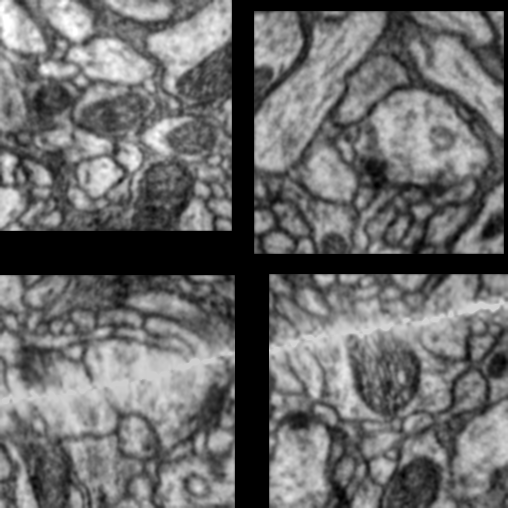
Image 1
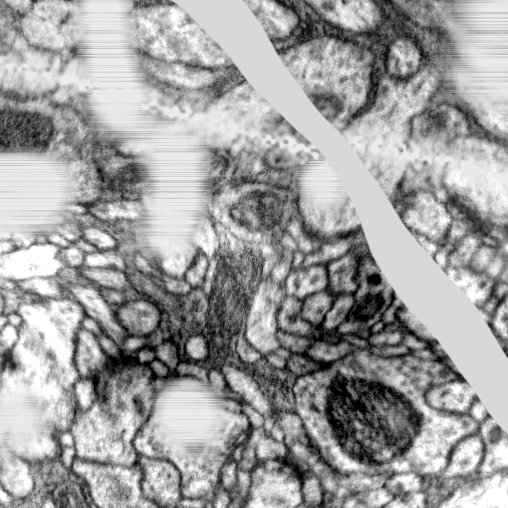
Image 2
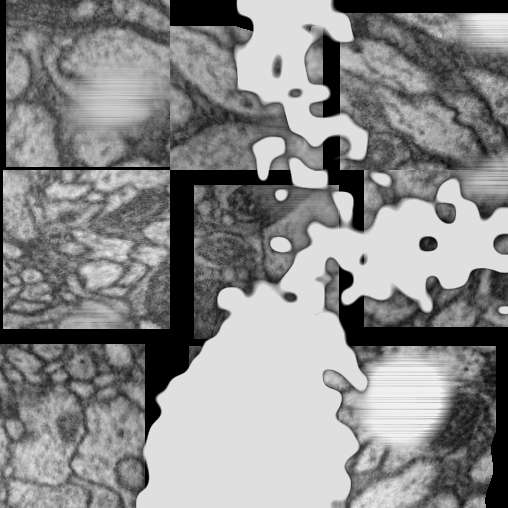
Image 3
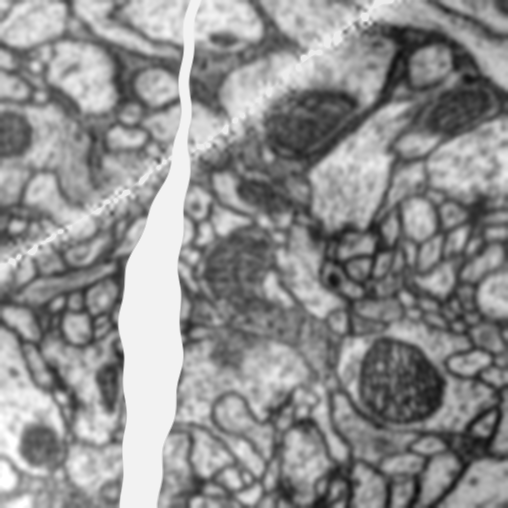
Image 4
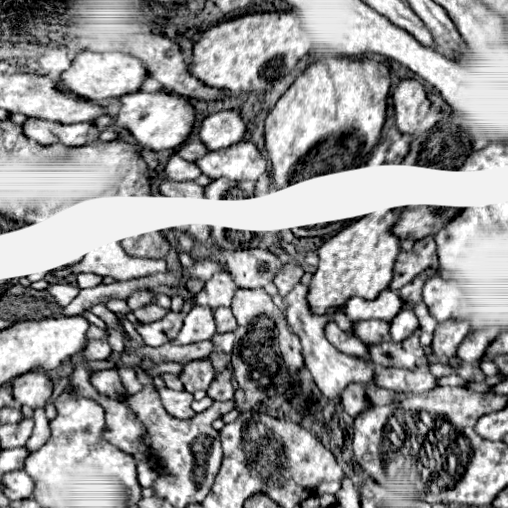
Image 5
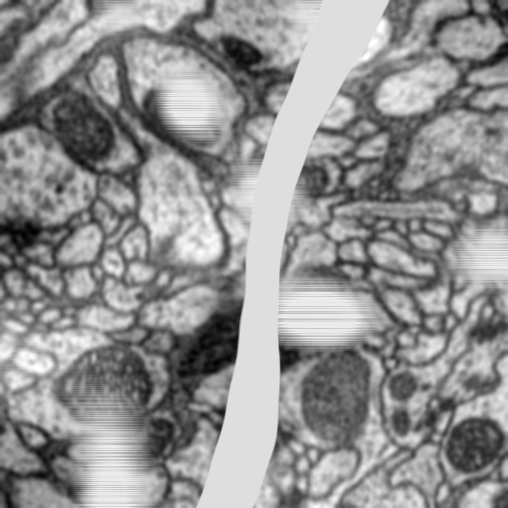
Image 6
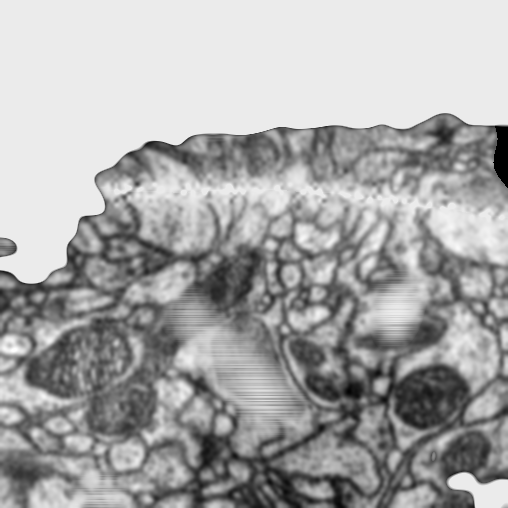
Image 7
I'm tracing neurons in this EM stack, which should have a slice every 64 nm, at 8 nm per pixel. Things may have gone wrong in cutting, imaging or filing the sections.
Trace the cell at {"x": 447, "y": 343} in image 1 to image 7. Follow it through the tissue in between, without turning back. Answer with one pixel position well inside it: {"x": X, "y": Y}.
{"x": 12, "y": 345}

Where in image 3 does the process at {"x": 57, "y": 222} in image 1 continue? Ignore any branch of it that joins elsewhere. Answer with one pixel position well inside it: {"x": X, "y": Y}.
{"x": 22, "y": 306}

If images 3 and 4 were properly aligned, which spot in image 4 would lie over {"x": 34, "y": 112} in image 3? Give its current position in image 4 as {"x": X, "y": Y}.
{"x": 70, "y": 53}

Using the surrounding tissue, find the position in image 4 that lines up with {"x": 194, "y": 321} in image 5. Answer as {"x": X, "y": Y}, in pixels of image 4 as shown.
{"x": 133, "y": 234}

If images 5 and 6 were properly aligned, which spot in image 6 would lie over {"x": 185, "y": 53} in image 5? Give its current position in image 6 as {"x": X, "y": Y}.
{"x": 404, "y": 24}

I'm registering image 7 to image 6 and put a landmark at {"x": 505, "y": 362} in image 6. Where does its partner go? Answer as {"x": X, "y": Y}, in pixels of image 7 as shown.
{"x": 430, "y": 307}

